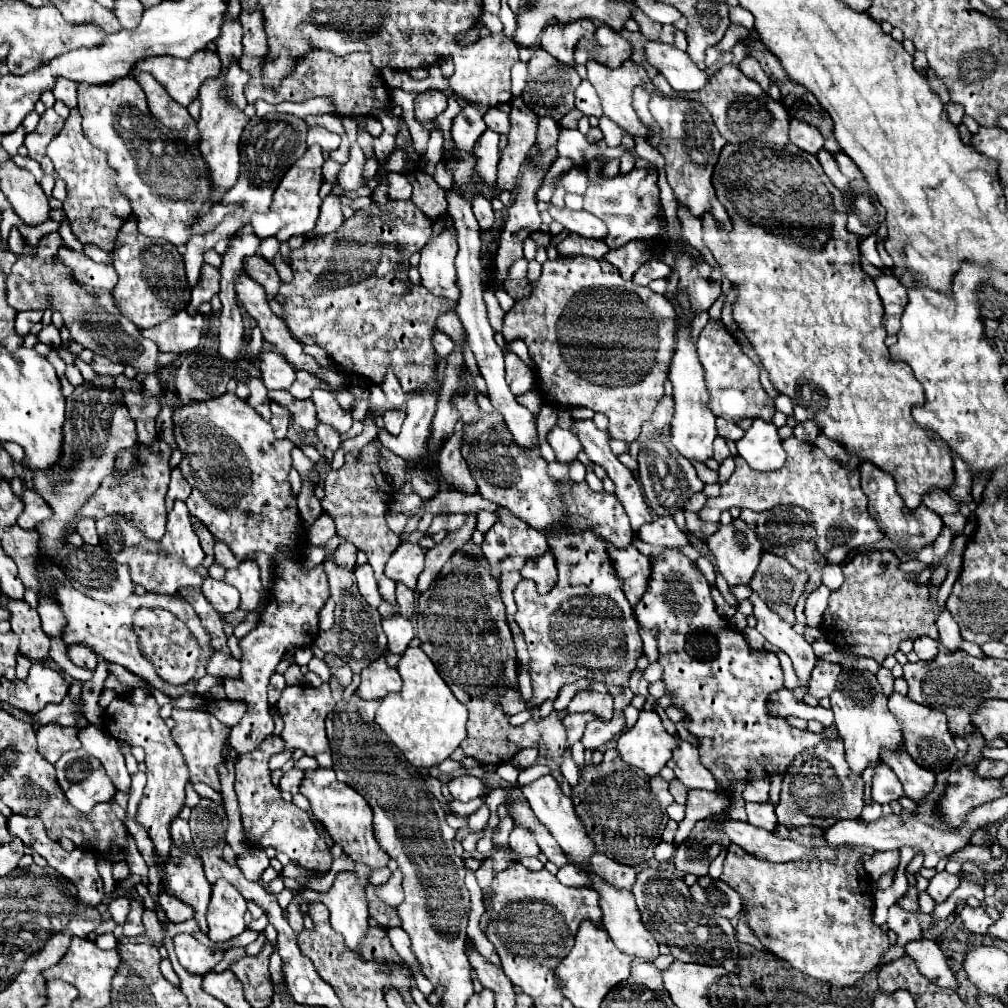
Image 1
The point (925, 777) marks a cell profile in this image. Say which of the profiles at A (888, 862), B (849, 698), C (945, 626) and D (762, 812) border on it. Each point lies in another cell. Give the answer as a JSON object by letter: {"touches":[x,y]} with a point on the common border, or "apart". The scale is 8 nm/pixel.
{"A":"apart","B":{"touches":[889,752]},"C":"apart","D":"apart"}

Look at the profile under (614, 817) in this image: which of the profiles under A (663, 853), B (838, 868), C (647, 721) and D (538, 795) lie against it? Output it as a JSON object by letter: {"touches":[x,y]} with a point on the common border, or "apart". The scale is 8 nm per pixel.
{"A":{"touches":[654,848]},"B":"apart","C":{"touches":[632,765]},"D":{"touches":[582,824]}}

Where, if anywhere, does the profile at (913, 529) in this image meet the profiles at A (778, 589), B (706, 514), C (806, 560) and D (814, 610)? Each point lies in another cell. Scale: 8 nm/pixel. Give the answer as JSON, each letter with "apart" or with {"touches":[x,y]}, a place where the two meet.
{"A":"apart","B":{"touches":[867,504]},"C":"apart","D":"apart"}

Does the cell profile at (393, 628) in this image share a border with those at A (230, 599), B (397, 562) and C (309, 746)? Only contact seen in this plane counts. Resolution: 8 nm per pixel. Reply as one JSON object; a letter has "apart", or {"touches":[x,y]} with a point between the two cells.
{"A":"apart","B":"apart","C":"apart"}

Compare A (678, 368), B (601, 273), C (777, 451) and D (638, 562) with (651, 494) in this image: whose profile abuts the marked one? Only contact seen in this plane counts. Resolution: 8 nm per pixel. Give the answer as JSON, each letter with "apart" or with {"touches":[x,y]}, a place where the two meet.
{"A":{"touches":[670,434]},"B":{"touches":[650,416]},"C":"apart","D":"apart"}

